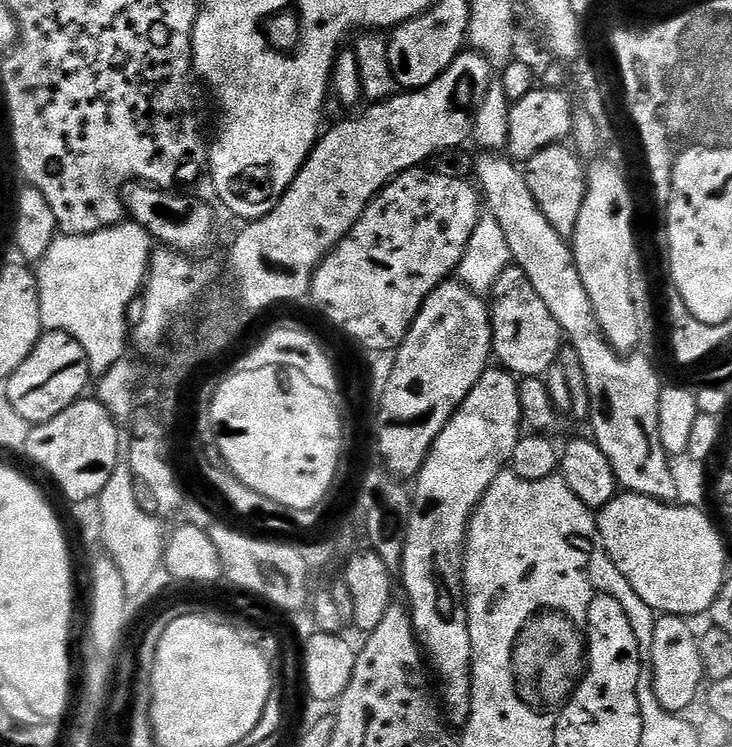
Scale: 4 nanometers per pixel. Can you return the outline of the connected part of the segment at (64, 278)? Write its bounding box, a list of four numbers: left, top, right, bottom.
[35,222,154,378]

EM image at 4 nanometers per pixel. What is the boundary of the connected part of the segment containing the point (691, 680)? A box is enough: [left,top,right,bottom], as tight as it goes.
[652,615,706,714]

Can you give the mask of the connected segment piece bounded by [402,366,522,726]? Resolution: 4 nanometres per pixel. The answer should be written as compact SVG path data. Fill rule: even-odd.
M489 366L459 410L452 415L442 434L438 434L422 470L414 477L414 487L410 492L412 512L408 515L402 565L404 588L408 591L406 604L412 613L412 625L416 627L416 639L421 649L426 653L434 672L436 667L437 674L445 680L442 704L447 719L453 725L456 723L456 726L468 721L472 701L472 643L464 594L464 546L468 542L468 524L494 478L498 478L498 474L511 465L514 446L521 435L520 386L517 377L499 366Z

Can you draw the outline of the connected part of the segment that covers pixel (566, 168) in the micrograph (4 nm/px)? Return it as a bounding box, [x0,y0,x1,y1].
[522,142,588,238]

